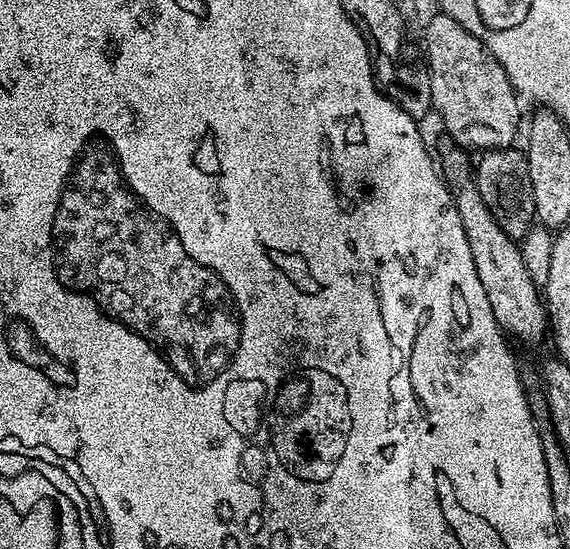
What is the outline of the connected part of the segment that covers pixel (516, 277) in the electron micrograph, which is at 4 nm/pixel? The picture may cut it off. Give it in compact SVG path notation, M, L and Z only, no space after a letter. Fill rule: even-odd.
M456 143L450 146L450 149L442 151L441 157L439 153L439 169L453 194L453 203L459 211L459 219L463 219L463 231L467 235L467 243L471 243L475 271L479 275L479 283L483 283L487 291L491 311L502 330L508 334L514 333L525 341L537 341L544 333L546 336L551 325L542 290L528 274L520 244L501 230L487 203L483 203L474 174L471 172L470 154Z

